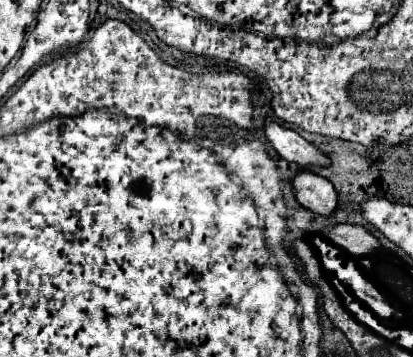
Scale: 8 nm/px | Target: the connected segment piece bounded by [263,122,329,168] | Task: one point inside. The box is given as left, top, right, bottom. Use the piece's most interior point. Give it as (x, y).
(289, 145)

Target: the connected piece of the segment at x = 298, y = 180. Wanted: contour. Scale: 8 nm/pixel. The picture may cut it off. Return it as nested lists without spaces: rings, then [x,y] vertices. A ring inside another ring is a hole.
[[[297,170],[291,178],[291,186],[297,202],[315,214],[327,216],[337,206],[333,184],[327,178],[313,174],[311,170]]]

